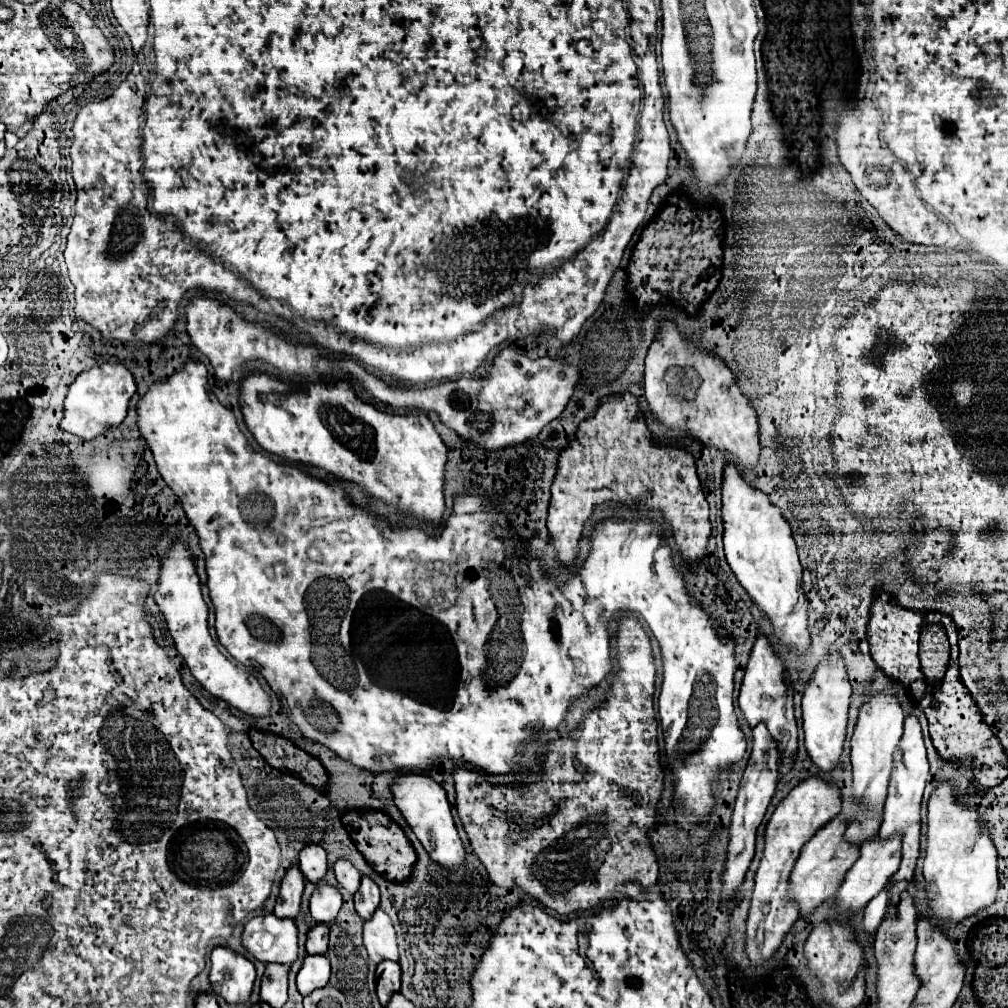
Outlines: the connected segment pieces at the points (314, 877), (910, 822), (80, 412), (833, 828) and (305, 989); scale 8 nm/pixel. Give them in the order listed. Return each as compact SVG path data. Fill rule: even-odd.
M310 843L300 851L300 869L304 877L318 883L326 875L326 851L322 845Z
M908 715L904 721L904 733L900 737L898 749L894 753L894 767L890 773L890 785L888 785L888 797L884 803L884 815L882 815L882 825L880 825L880 837L886 839L892 833L902 831L902 865L900 869L894 873L894 883L888 883L868 905L866 905L866 913L864 913L864 929L868 933L876 933L878 925L882 923L882 917L888 909L888 895L892 895L892 903L898 901L900 893L908 889L912 875L914 875L914 867L916 867L916 859L920 853L920 799L924 793L924 785L926 785L926 777L928 777L928 759L926 759L926 747L922 741L922 731L920 731L920 723L914 715Z
M102 363L88 371L82 371L64 399L64 419L60 429L74 433L82 439L94 439L104 431L118 427L128 411L128 401L136 393L136 383L132 373L120 363Z
M834 815L834 819L830 819L822 829L818 829L818 833L814 833L812 839L802 847L790 879L790 895L798 901L800 915L810 915L822 901L832 897L838 885L842 885L850 865L854 865L854 861L860 857L860 847L850 845L844 839L848 823L850 819L846 819L844 815Z
M306 955L302 969L298 971L298 991L306 997L314 989L328 985L330 979L330 961L326 955Z

